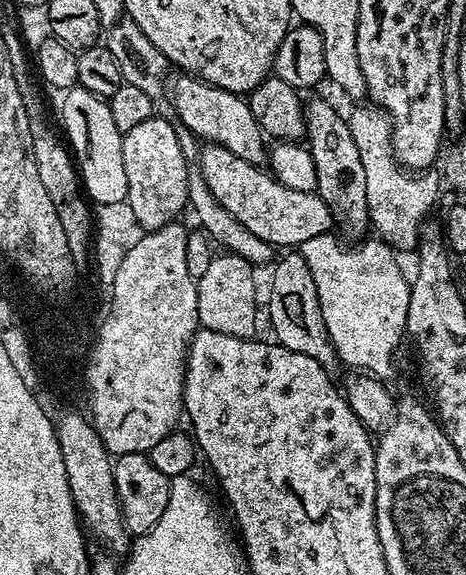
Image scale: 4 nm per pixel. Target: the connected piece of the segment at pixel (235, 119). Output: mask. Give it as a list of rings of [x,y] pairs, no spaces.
[[[179,74],[173,80],[169,84],[169,100],[171,96],[174,119],[182,127],[189,129],[200,141],[221,146],[229,150],[229,154],[237,154],[237,158],[245,158],[245,162],[250,164],[262,165],[268,159],[269,144],[263,127],[257,118],[253,118],[250,103],[240,93],[208,84],[194,74]]]

